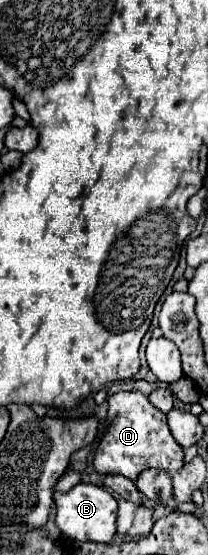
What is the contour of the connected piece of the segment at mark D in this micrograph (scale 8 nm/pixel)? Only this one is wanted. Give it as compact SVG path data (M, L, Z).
M116 392L108 398L108 432L94 454L94 468L100 474L120 474L136 480L142 470L158 468L178 472L184 464L184 450L172 438L166 414L156 410L142 392Z

